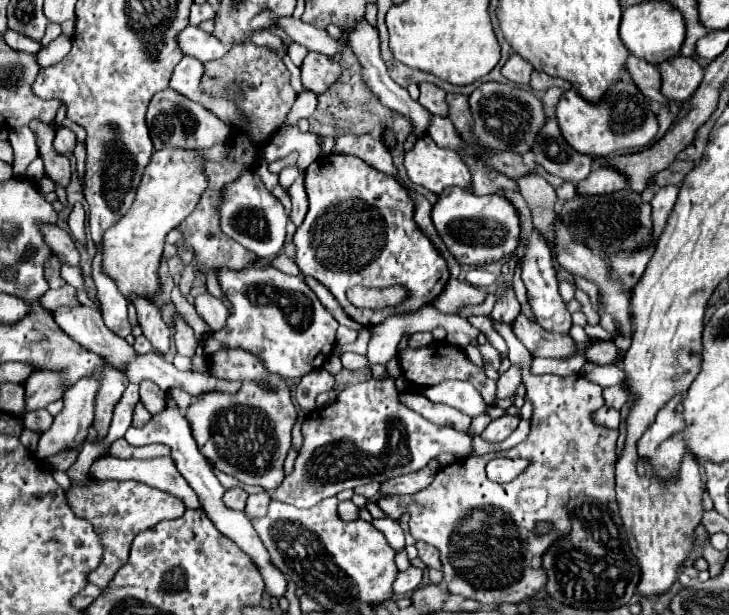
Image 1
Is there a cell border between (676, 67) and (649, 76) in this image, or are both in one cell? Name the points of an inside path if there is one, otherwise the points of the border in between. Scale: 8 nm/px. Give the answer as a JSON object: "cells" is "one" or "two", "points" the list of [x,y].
{"cells":"two","points":[[658,66],[661,73],[662,93],[671,102]]}

